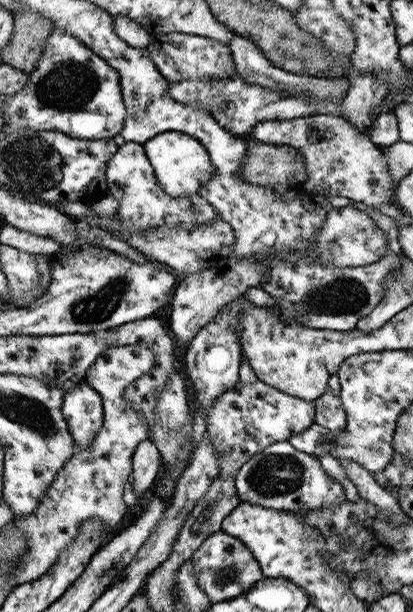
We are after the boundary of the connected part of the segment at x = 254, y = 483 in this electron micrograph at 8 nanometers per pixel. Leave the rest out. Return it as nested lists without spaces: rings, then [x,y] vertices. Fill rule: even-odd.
[[[288,441],[274,443],[256,453],[237,470],[235,486],[240,501],[283,512],[330,509],[346,497],[343,485],[324,471],[318,458],[296,450]]]

